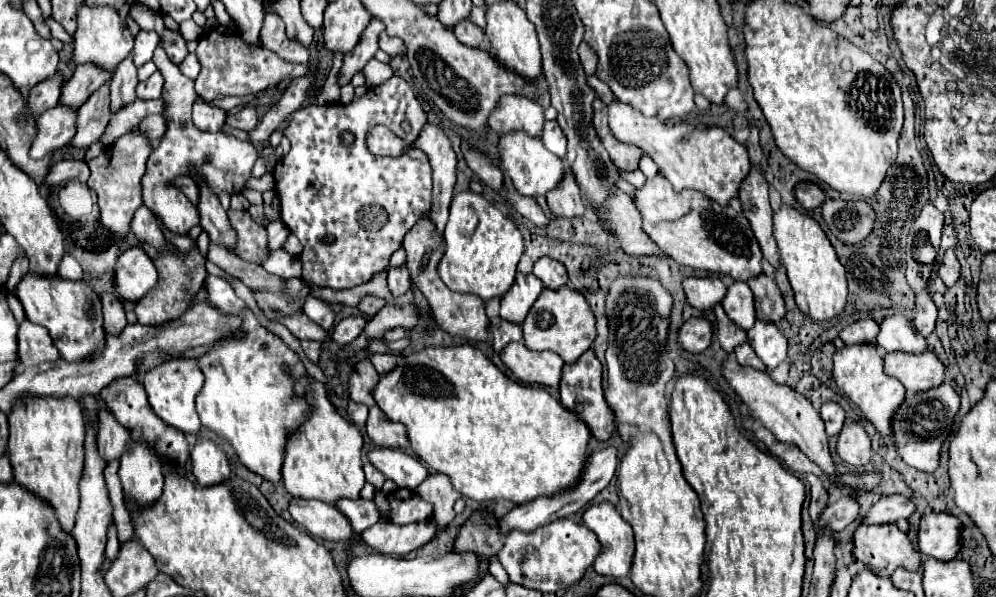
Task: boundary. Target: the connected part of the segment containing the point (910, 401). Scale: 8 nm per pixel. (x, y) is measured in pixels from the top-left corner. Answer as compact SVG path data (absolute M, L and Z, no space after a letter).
M942 383L940 387L930 389L926 393L908 395L904 405L898 409L896 421L892 425L894 441L900 457L908 465L916 467L918 471L924 471L924 473L936 471L940 465L940 449L954 429L954 417L958 409L960 409L960 397L948 383Z

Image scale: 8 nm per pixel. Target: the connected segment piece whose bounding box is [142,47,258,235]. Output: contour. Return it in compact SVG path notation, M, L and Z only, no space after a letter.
M156 47L152 61L156 63L158 71L164 75L164 91L162 91L162 101L164 101L164 119L166 119L166 133L160 139L160 145L150 153L148 163L146 163L146 173L142 177L142 199L144 205L150 207L162 223L168 227L168 231L178 233L178 235L188 235L188 231L200 223L198 209L176 189L172 183L180 175L194 175L202 179L212 193L240 193L246 181L250 179L250 169L254 161L258 159L258 151L252 143L240 141L234 135L228 133L206 133L200 131L192 123L192 103L198 99L194 91L194 81L184 77L180 69L168 59L162 47Z

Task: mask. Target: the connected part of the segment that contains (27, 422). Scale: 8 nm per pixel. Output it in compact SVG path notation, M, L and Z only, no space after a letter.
M50 399L20 403L10 415L8 455L14 471L14 483L48 503L58 517L62 531L70 533L76 525L80 507L80 479L84 475L84 439L86 427L76 399Z

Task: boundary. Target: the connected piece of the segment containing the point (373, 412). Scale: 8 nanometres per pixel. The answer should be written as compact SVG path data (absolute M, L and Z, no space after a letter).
M370 407L370 415L368 415L368 437L372 439L372 443L376 443L378 447L400 447L400 449L408 449L408 433L406 427L400 423L390 421L380 407Z

